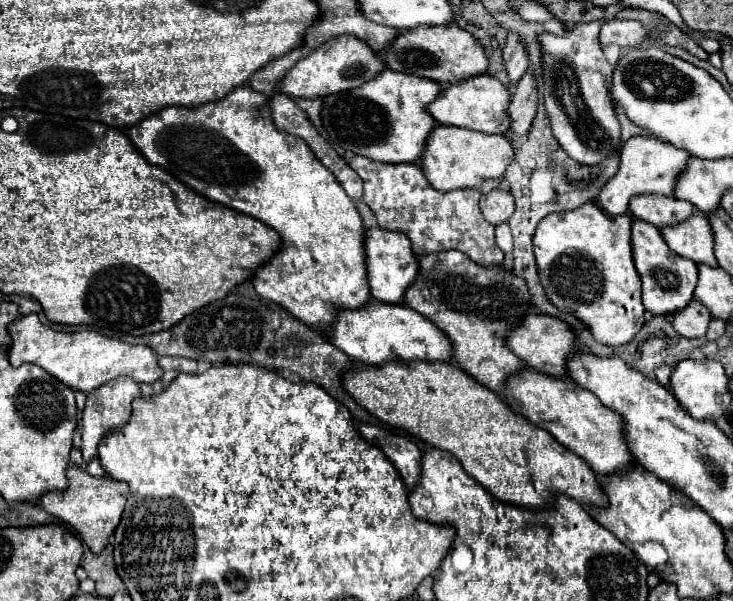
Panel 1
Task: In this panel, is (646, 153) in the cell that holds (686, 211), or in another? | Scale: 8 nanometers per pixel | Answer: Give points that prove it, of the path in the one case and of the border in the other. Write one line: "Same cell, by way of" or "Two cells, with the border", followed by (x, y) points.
Two cells, with the border (629, 212), (630, 201), (633, 198), (636, 198), (638, 195), (658, 194), (665, 195), (666, 197), (672, 199), (675, 198)

